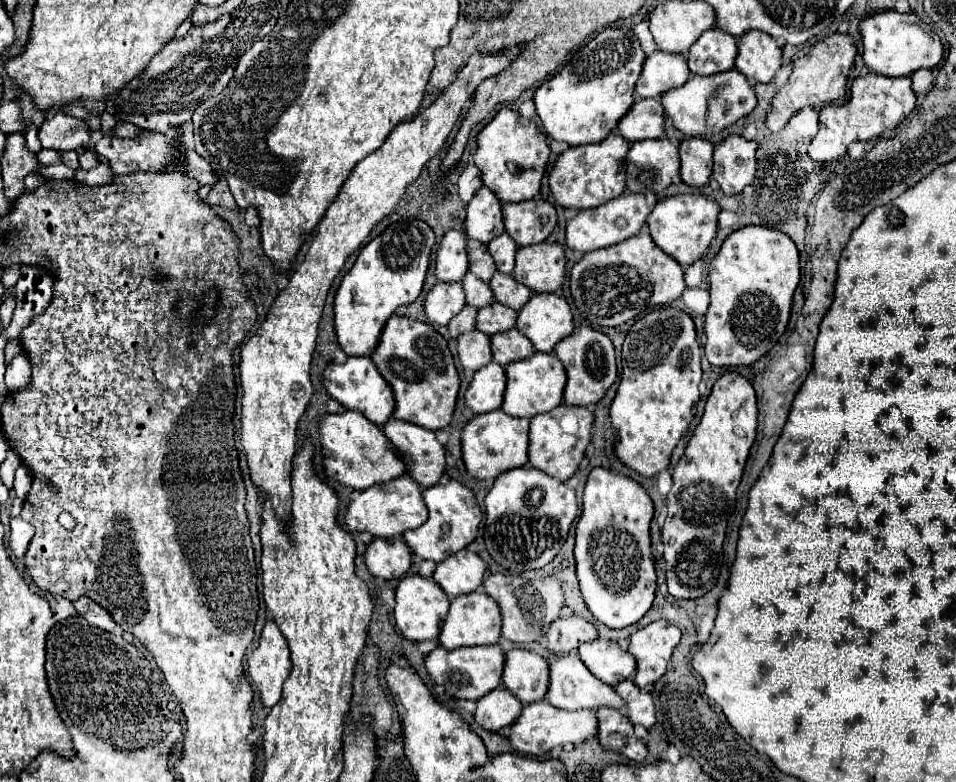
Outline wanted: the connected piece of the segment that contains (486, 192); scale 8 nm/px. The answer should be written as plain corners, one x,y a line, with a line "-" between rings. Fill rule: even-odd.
485,186
473,196
467,206
467,228
469,238
475,238
483,244
489,244
495,236
505,232
503,212
499,198

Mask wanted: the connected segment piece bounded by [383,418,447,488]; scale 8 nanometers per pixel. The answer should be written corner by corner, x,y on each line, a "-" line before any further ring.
391,418
383,426
385,436
403,454
407,470
415,482
423,488
435,486
445,472
445,448
437,440
435,432

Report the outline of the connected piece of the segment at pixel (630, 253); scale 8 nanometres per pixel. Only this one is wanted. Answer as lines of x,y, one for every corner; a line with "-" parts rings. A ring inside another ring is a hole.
639,232
621,244
587,252
571,270
571,294
577,310
591,326
621,326
639,312
647,314
655,306
671,304
685,290
683,268
665,254
647,232

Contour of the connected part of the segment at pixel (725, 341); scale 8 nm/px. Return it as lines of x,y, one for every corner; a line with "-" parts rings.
745,226
733,232
721,246
719,254
709,266
711,278
711,304
705,314
705,356
711,366
751,366
759,358
763,358
783,336
789,316
793,294
801,278
799,266
799,250
787,234
777,230
759,228
759,226

